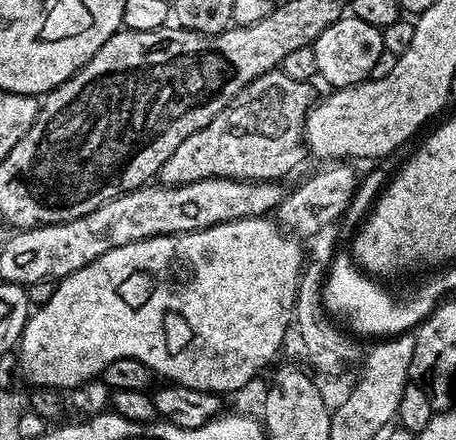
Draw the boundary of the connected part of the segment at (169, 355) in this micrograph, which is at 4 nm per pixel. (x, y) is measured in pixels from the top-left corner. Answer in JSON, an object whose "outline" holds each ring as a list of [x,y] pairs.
{"outline":[[[270,217],[256,219],[237,219],[231,223],[221,223],[203,231],[189,231],[183,235],[157,235],[151,239],[141,239],[128,245],[120,245],[108,253],[104,253],[94,263],[84,265],[76,273],[66,276],[55,286],[52,297],[41,304],[29,316],[23,327],[22,337],[16,346],[16,358],[20,368],[20,375],[38,389],[73,389],[91,379],[97,379],[105,367],[121,359],[135,359],[146,367],[151,367],[163,380],[180,387],[191,387],[201,391],[215,393],[235,393],[254,382],[263,374],[262,370],[279,357],[283,350],[285,330],[288,329],[290,319],[294,315],[294,302],[298,278],[302,276],[304,262],[304,247],[297,238],[291,237],[277,222]]]}

